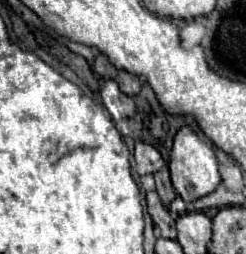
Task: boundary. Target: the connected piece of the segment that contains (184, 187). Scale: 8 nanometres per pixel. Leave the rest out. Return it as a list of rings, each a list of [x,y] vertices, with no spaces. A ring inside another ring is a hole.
[[[182,127],[176,137],[174,137],[174,147],[170,153],[170,175],[176,191],[186,203],[192,203],[204,195],[210,195],[218,185],[220,185],[220,171],[218,171],[218,161],[212,151],[204,141],[198,139],[198,135],[190,127]]]

